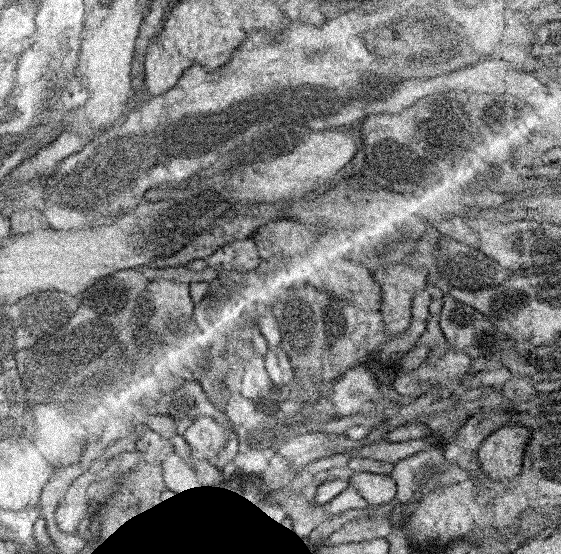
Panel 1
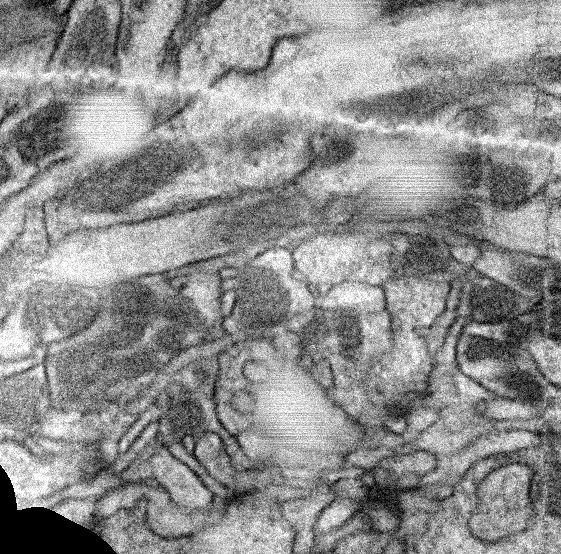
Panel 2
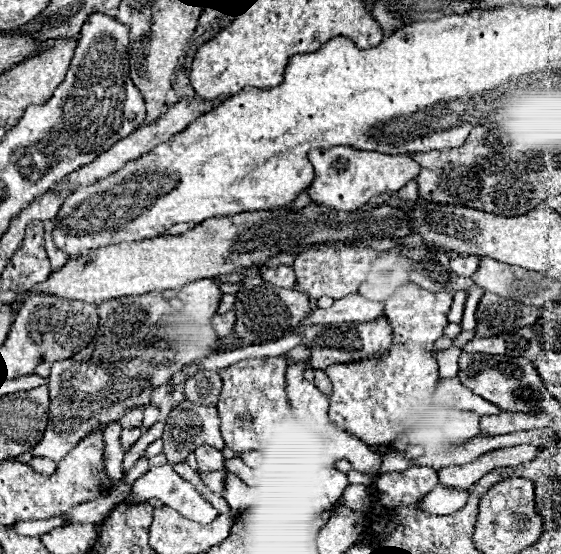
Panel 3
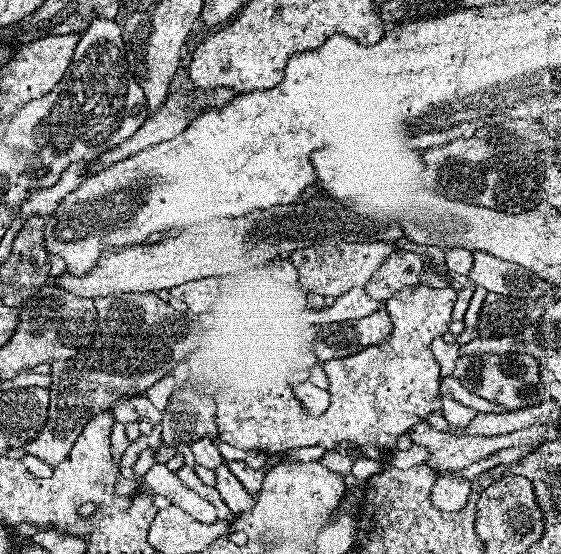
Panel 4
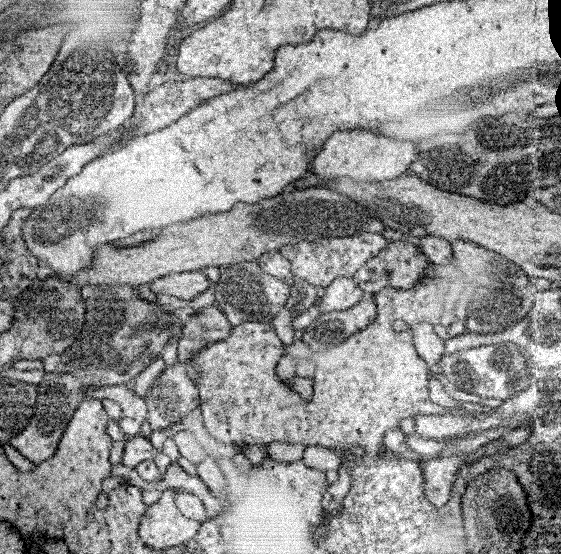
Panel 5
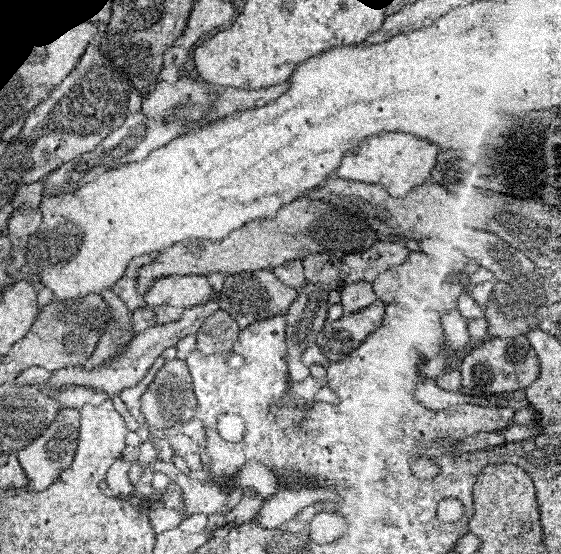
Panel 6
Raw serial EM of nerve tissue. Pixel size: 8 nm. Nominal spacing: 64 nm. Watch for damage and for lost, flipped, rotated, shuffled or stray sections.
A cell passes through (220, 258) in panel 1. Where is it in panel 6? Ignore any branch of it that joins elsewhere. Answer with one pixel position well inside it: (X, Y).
(293, 274)

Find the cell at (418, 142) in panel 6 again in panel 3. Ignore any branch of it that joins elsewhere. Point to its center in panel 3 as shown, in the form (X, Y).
(346, 178)

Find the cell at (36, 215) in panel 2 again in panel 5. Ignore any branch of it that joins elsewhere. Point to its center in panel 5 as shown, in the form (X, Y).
(14, 268)

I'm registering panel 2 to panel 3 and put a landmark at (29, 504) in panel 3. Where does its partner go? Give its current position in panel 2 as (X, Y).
(25, 483)

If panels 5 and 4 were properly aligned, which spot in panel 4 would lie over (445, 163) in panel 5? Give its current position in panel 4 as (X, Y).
(459, 169)

